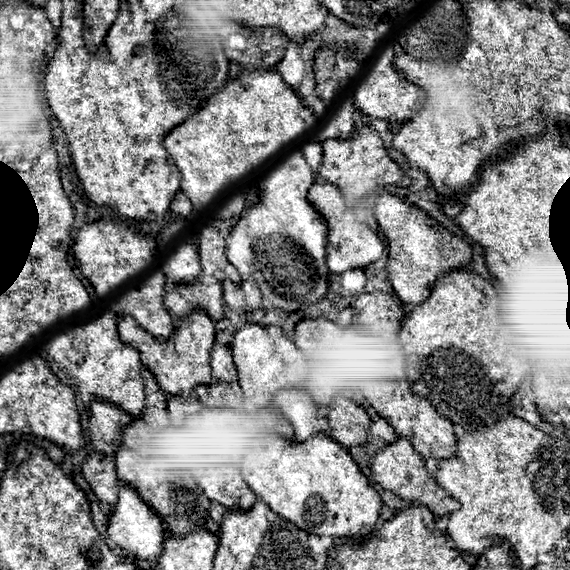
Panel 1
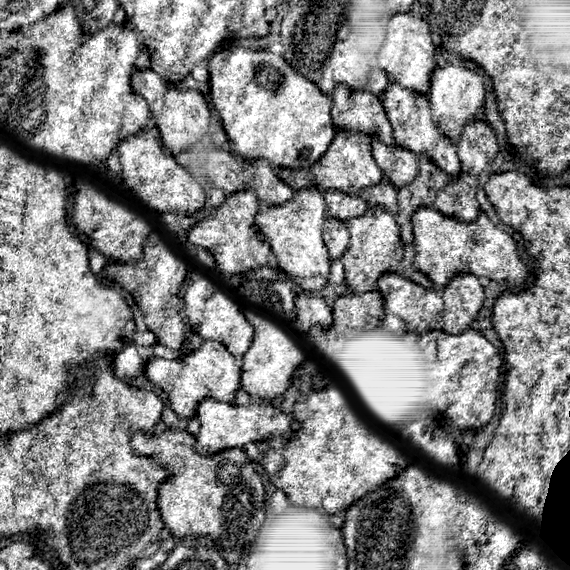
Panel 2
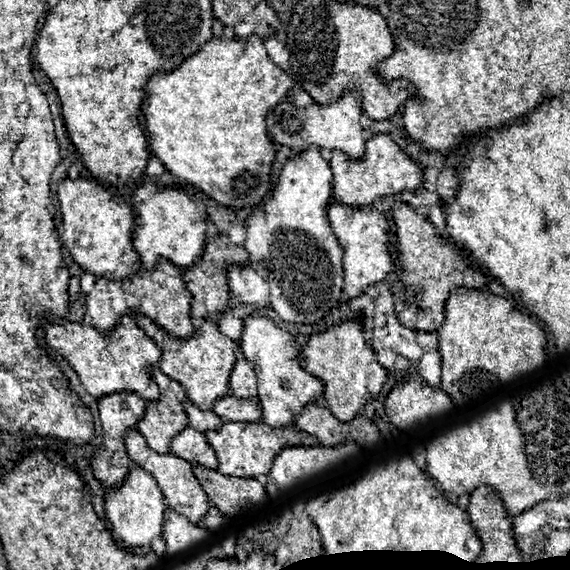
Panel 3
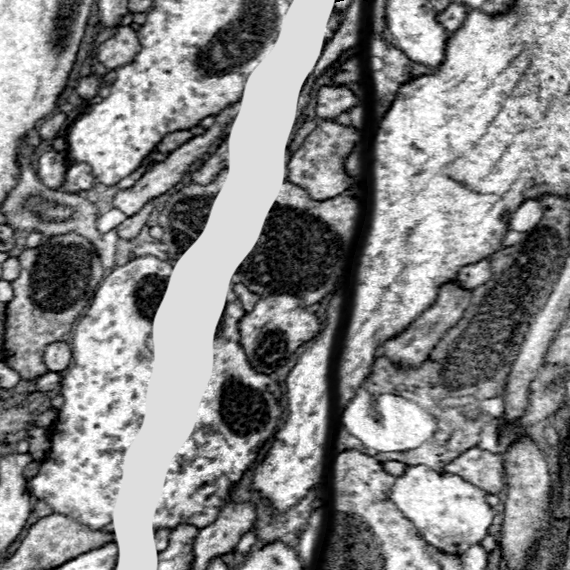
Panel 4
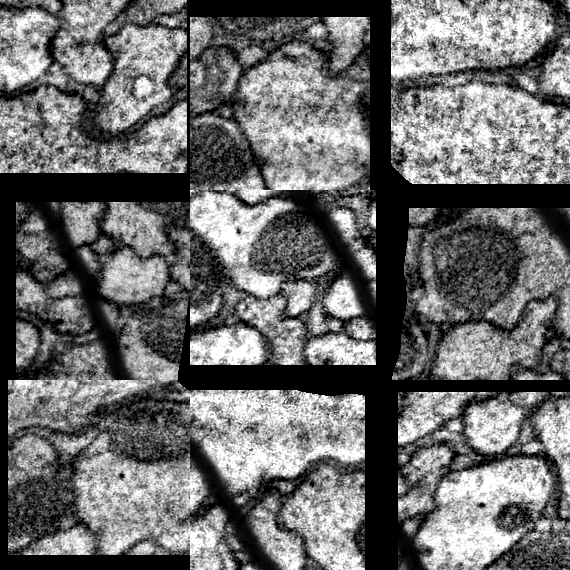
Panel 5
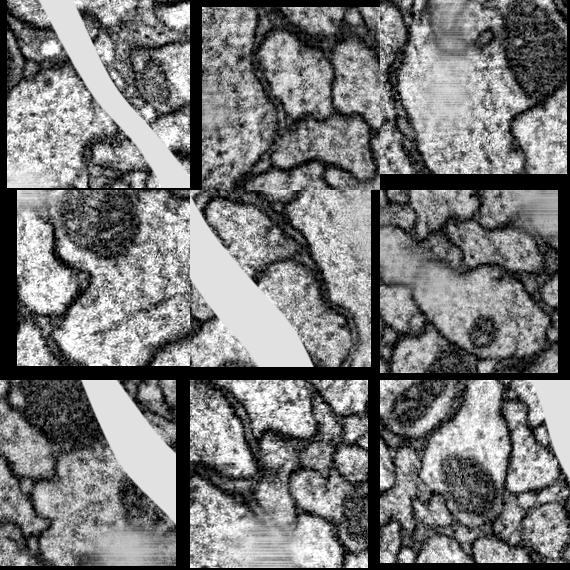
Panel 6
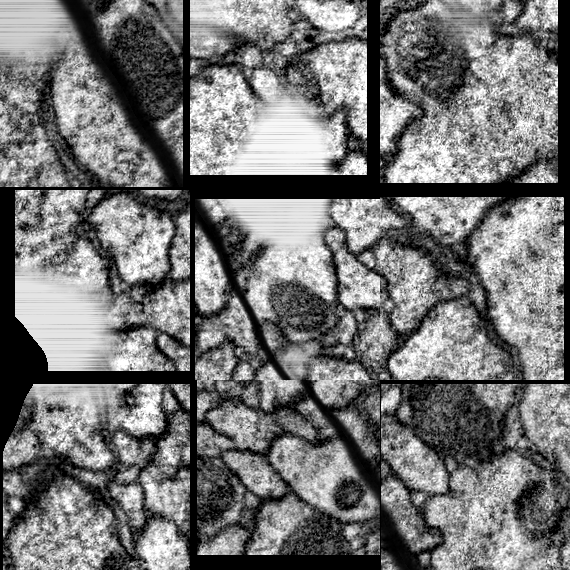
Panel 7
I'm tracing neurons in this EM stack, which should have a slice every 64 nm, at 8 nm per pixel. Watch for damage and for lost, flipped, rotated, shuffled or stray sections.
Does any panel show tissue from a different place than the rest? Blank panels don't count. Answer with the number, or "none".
4

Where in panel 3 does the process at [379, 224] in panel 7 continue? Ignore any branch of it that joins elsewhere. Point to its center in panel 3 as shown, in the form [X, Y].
[387, 168]

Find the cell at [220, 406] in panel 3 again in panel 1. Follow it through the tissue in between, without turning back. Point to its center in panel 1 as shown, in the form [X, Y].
[218, 395]

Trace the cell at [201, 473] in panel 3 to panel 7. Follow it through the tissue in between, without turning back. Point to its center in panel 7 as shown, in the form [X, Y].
[259, 478]

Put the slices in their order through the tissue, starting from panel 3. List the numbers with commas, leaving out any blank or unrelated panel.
3, 2, 5, 1, 6, 7

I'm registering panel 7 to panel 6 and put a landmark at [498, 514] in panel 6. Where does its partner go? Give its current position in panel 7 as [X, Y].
[332, 326]

